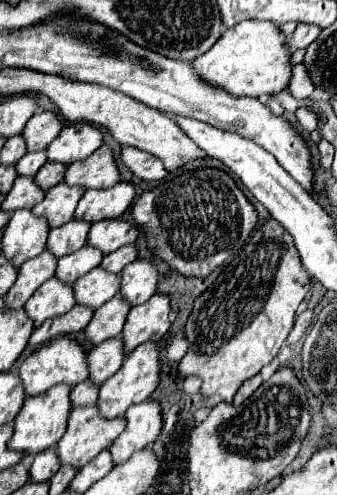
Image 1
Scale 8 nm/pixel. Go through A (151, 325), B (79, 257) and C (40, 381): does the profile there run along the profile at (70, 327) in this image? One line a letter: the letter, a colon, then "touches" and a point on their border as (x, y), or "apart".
A: apart
B: apart
C: touches (54, 338)

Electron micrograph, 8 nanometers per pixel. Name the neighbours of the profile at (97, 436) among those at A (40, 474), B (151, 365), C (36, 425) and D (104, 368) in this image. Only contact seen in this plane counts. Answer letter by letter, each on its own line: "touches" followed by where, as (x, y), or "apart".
A: touches (57, 455)
B: touches (106, 416)
C: touches (66, 426)
D: apart

